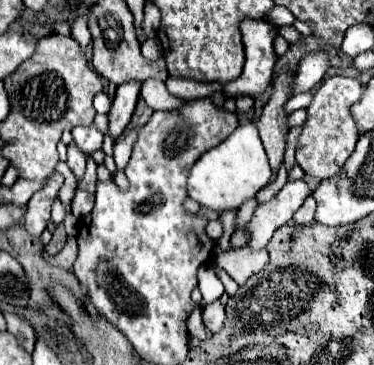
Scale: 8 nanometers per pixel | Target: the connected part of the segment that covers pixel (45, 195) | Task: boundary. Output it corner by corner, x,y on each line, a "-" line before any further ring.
53,172
48,178
47,185
44,190
36,192
30,202
28,202
28,210
24,216
24,226
30,234
40,236
48,222
50,222
50,210
52,210
52,202
58,196
58,190
64,183
64,177
59,172

